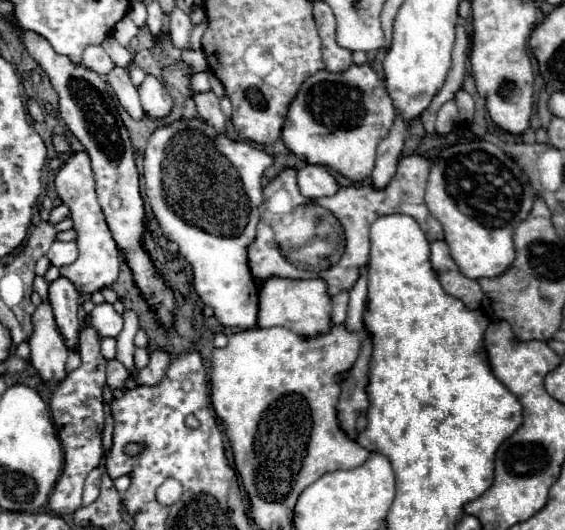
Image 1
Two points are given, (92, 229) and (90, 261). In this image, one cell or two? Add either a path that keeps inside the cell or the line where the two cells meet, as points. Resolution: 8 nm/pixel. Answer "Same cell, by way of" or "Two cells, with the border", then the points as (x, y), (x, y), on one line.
Same cell, by way of (93, 245)

